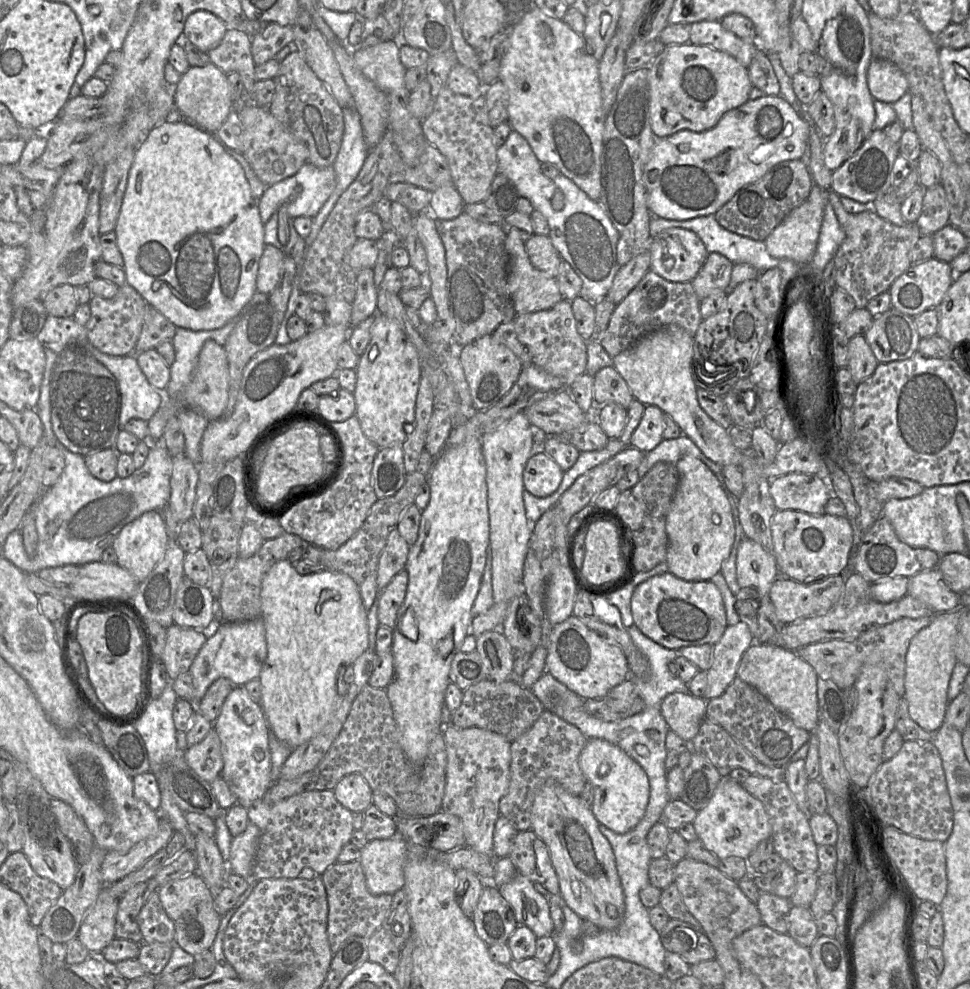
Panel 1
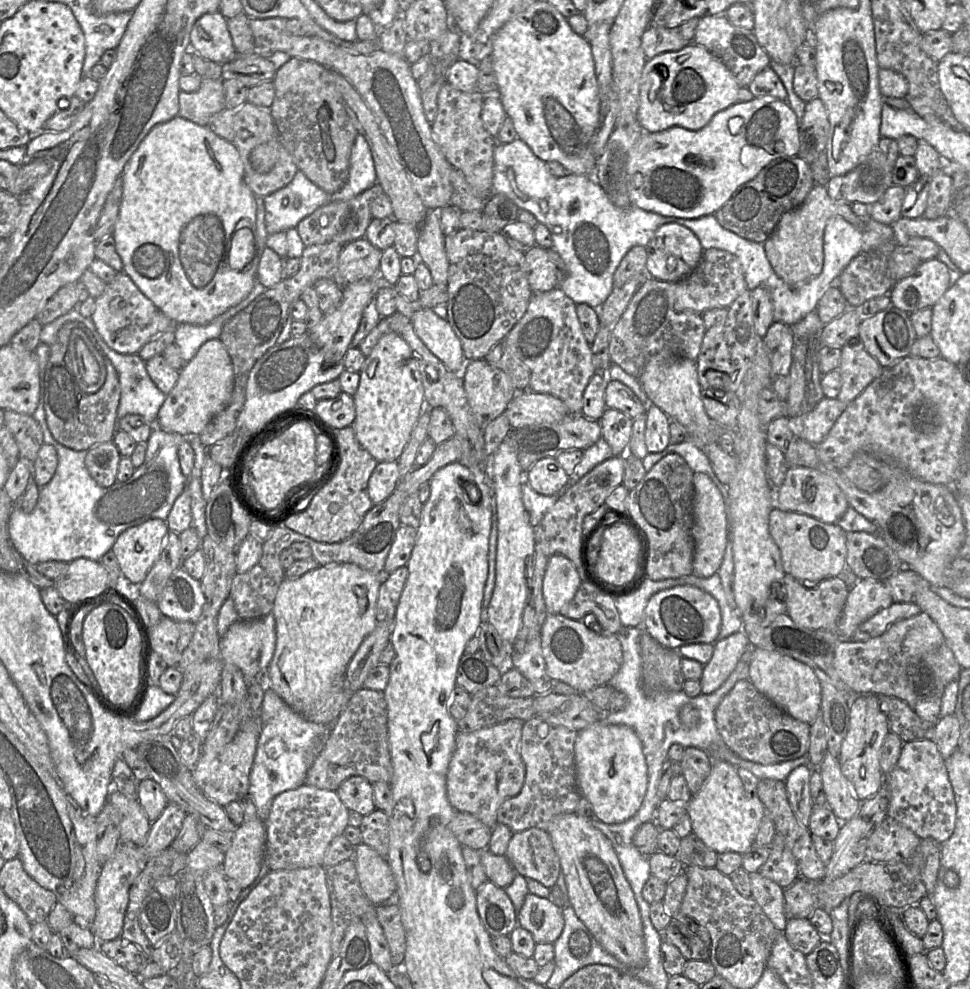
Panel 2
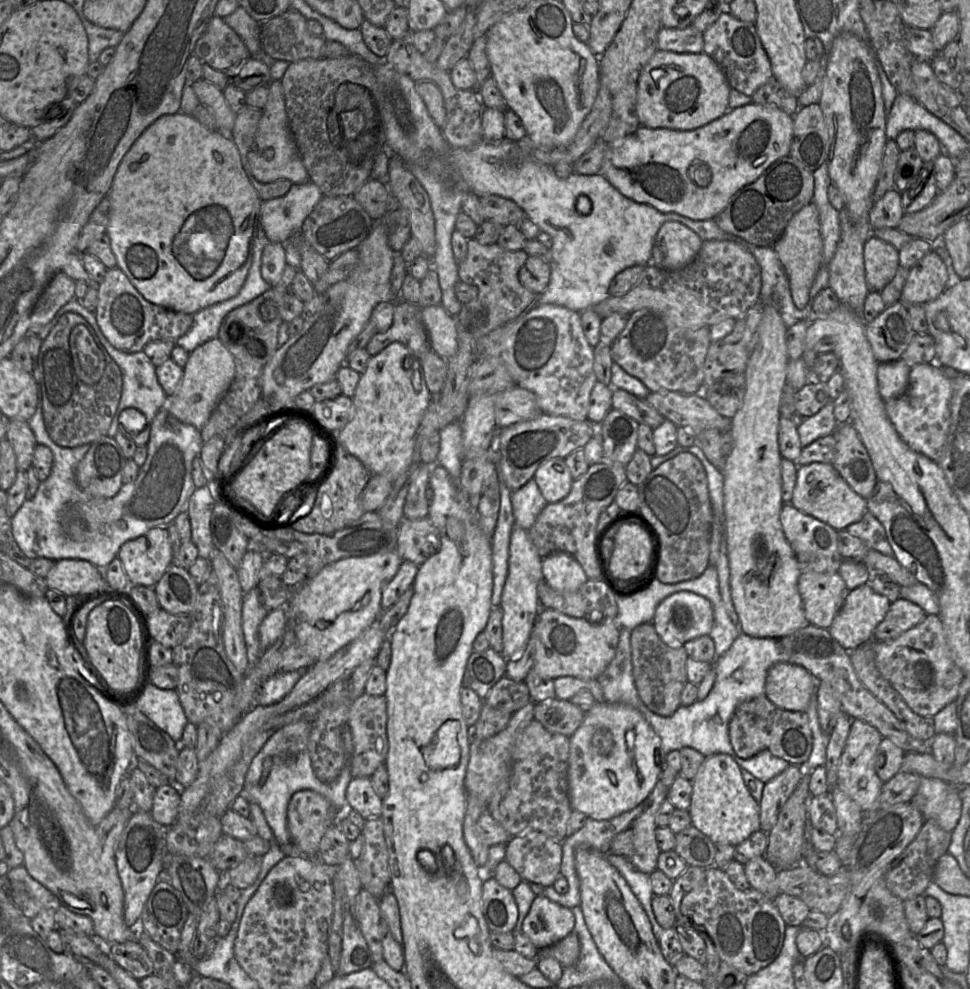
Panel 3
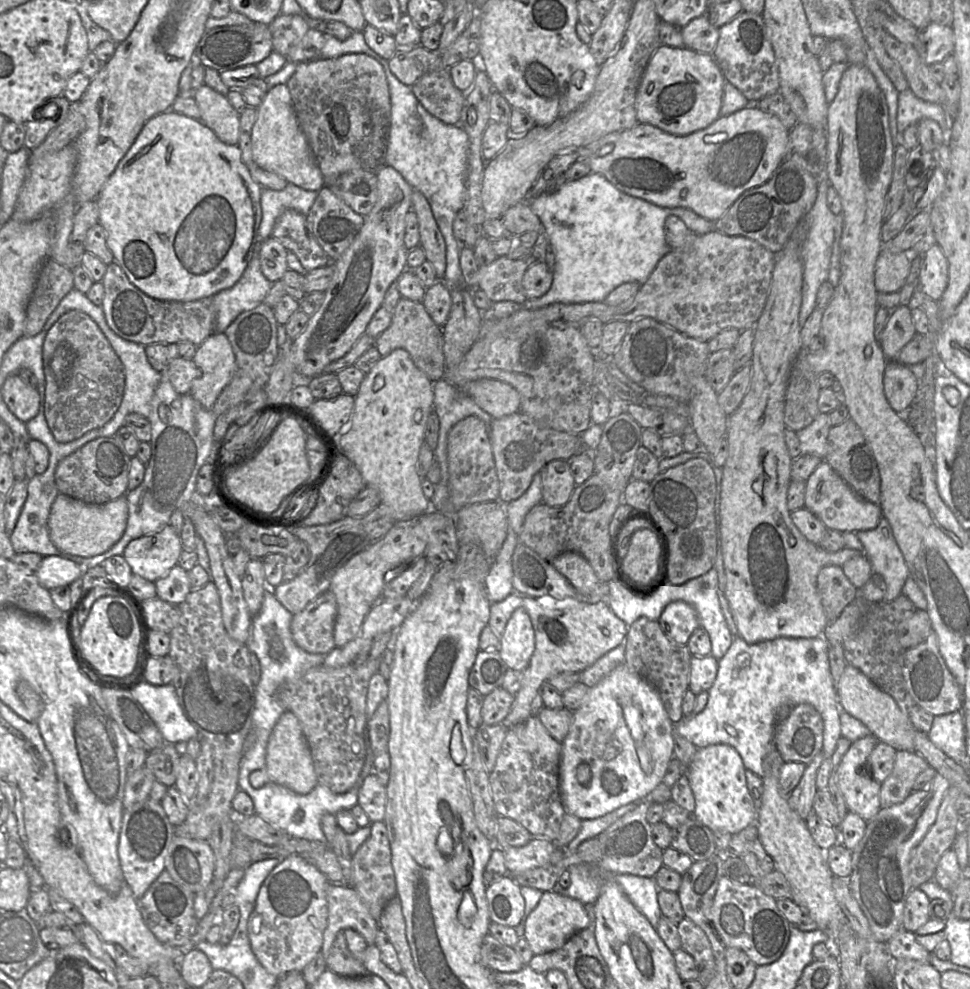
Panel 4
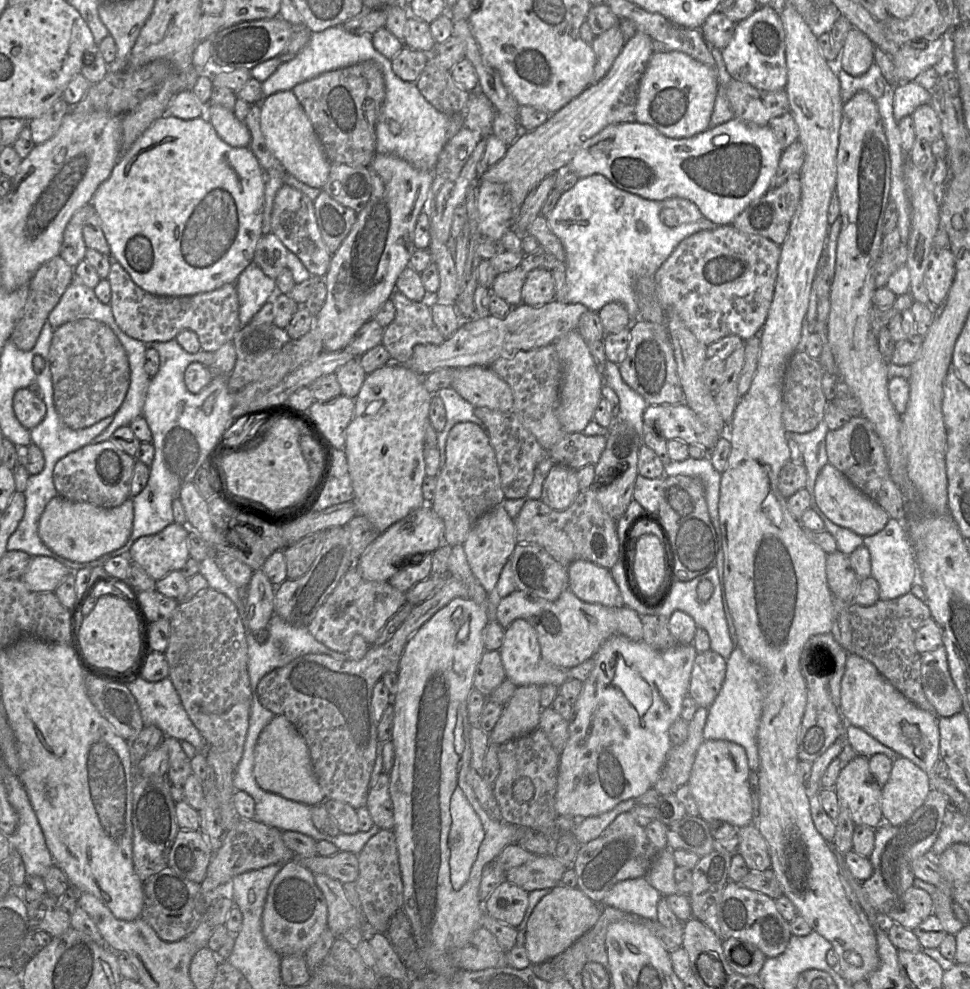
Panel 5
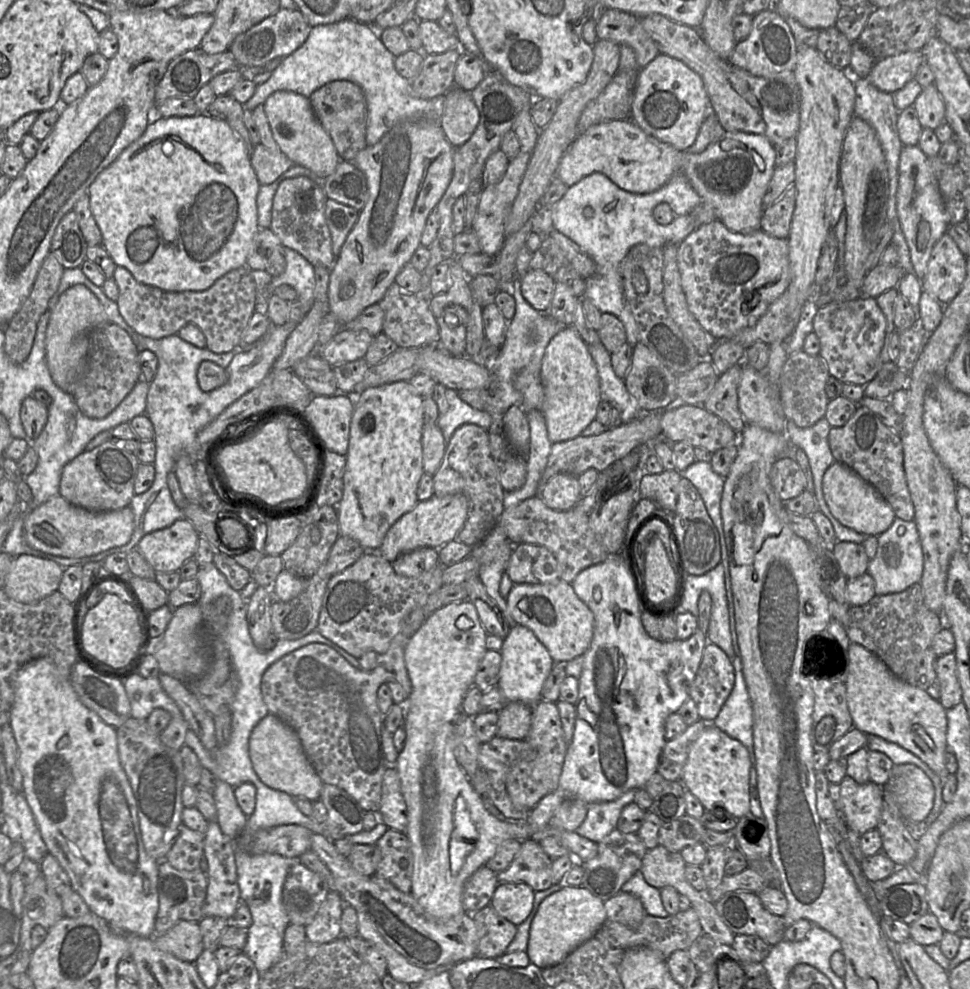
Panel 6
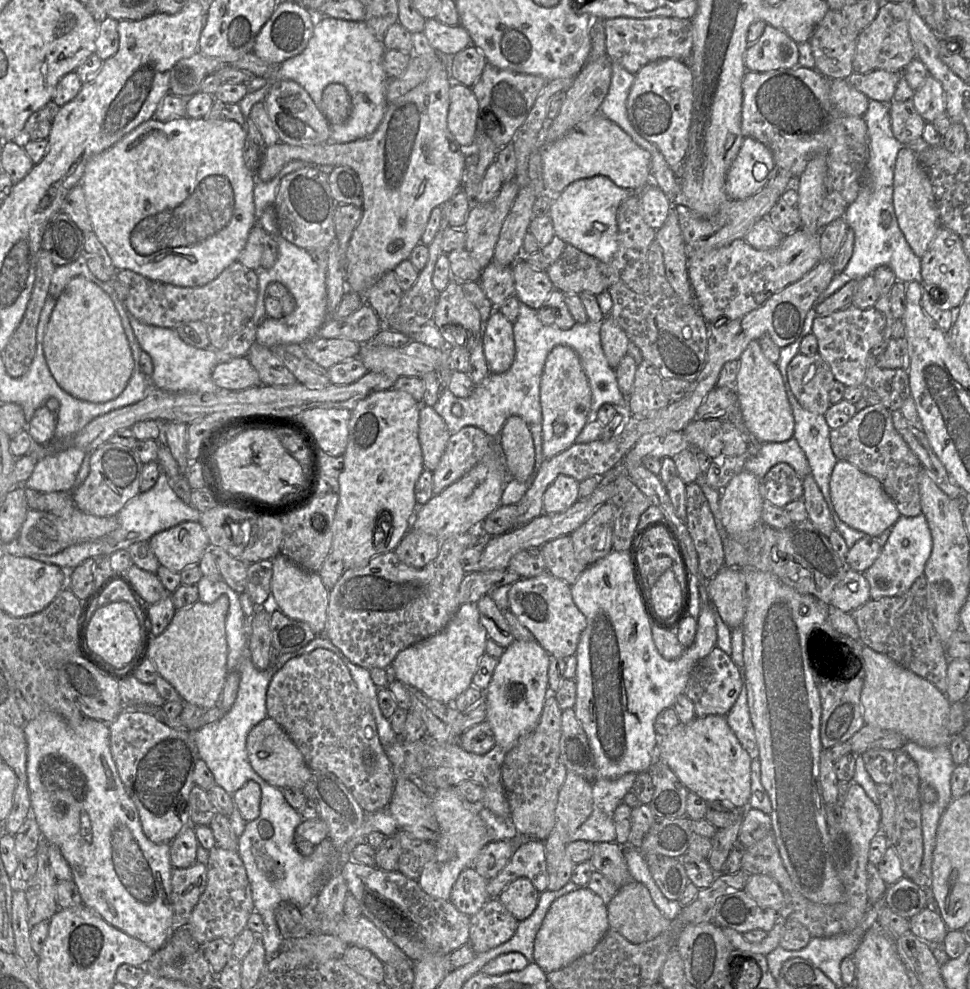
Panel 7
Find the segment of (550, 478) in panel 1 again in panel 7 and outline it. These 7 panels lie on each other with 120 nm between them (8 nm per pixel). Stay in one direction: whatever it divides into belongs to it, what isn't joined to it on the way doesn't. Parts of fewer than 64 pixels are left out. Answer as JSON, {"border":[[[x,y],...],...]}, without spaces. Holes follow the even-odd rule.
{"border":[[[559,475],[544,493],[544,513],[556,514],[568,510],[579,499],[579,483],[573,477]]]}

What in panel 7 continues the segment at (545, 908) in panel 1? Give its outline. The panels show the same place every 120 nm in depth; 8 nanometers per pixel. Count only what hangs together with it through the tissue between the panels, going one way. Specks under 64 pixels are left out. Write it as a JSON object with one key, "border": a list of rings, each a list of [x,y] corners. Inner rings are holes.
{"border":[[[580,887],[557,898],[550,906],[535,937],[534,962],[545,972],[559,970],[591,953],[610,929],[607,907],[587,887]]]}

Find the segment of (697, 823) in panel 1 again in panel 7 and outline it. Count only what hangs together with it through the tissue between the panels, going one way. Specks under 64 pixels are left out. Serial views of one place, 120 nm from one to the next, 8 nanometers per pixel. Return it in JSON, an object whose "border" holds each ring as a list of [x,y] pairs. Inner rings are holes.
{"border":[[[708,715],[696,717],[689,723],[680,723],[666,735],[659,736],[656,755],[659,755],[690,792],[694,792],[706,802],[732,803],[740,810],[748,807],[752,759],[729,727],[725,716]]]}

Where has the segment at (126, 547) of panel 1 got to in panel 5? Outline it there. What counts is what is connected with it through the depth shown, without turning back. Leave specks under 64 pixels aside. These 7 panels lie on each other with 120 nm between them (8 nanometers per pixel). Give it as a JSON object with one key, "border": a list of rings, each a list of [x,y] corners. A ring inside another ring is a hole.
{"border":[[[173,522],[157,534],[138,538],[131,546],[128,557],[156,581],[172,571],[181,570],[190,557],[188,550],[188,525]]]}

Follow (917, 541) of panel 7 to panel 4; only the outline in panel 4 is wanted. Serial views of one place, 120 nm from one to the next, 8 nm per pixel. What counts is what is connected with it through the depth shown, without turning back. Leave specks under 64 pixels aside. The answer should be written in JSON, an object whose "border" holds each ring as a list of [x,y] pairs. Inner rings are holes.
{"border":[[[882,516],[876,528],[854,533],[863,545],[873,572],[880,574],[886,583],[884,601],[895,600],[902,594],[910,573],[889,522]]]}

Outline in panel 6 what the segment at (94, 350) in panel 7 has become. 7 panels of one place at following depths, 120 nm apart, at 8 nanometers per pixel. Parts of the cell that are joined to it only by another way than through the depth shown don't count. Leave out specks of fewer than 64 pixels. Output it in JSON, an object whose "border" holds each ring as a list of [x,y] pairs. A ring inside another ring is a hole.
{"border":[[[77,284],[65,290],[50,310],[46,331],[46,362],[54,383],[63,391],[72,394],[76,382],[76,367],[86,356],[89,347],[88,335],[94,328],[111,323],[103,304],[86,286]]]}

